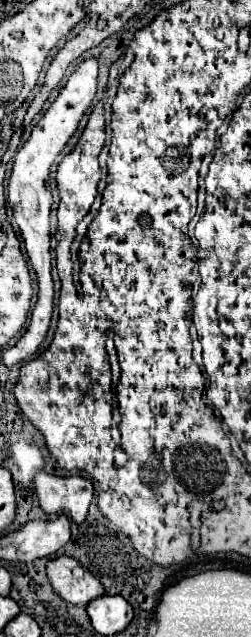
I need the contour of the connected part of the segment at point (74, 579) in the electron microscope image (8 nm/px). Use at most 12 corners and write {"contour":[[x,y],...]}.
{"contour":[[69,556],[49,560],[47,576],[65,602],[85,606],[105,594]]}

